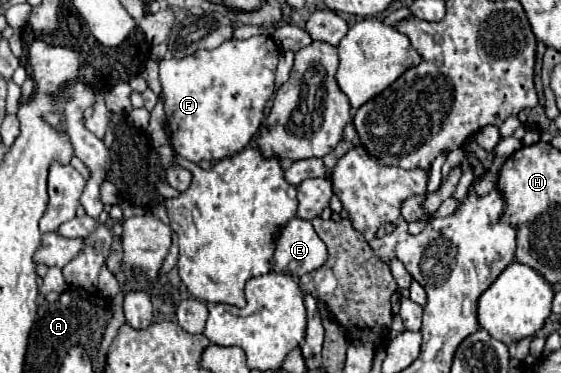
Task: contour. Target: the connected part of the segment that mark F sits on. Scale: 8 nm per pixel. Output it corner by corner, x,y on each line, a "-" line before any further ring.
270,36
228,40
214,50
198,50
182,60
160,62
166,122
172,148
190,162
218,162
240,152
258,132
264,106
274,92
278,46

